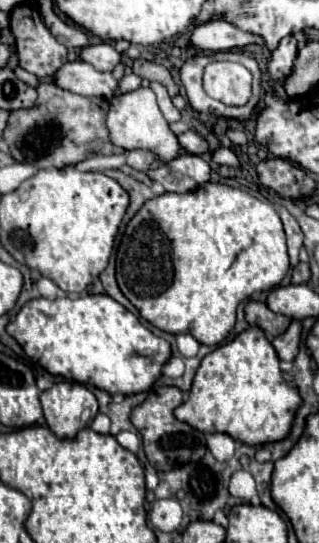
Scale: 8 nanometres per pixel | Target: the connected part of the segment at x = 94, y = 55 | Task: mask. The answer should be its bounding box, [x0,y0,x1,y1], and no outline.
[81,42,121,70]

